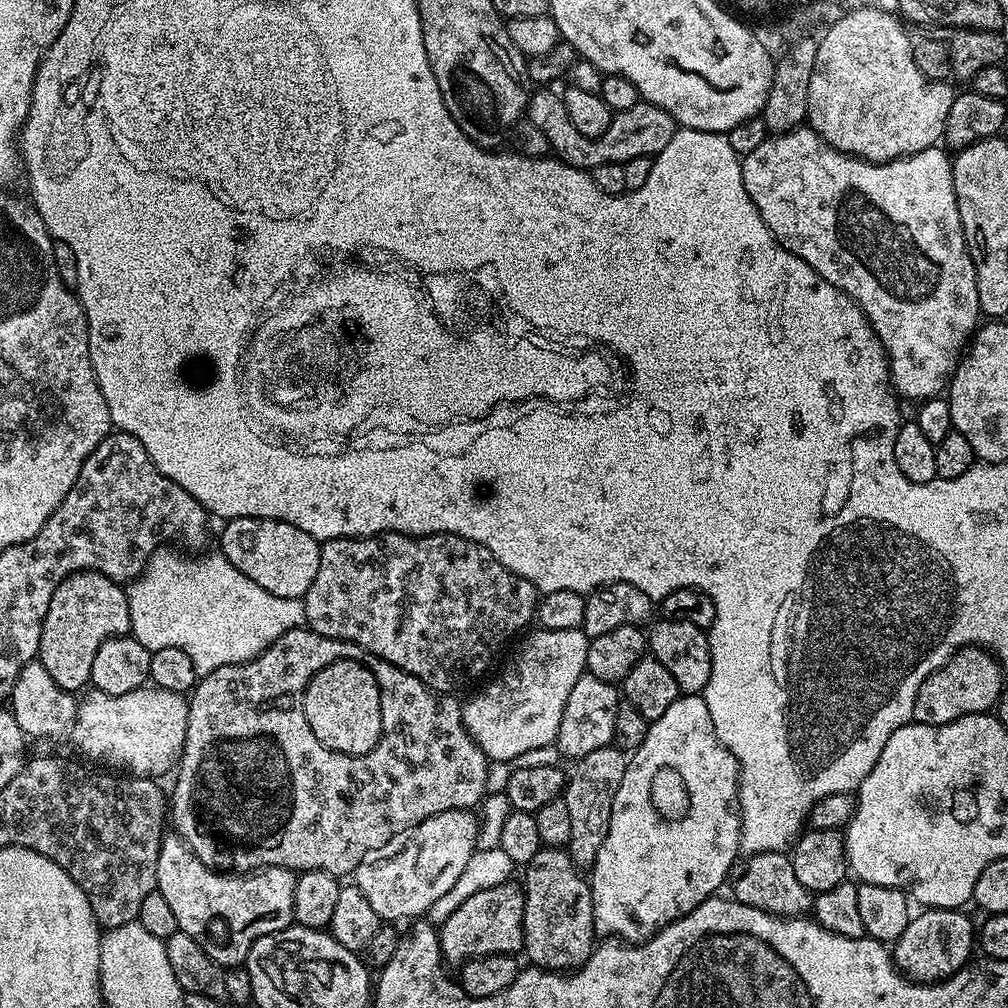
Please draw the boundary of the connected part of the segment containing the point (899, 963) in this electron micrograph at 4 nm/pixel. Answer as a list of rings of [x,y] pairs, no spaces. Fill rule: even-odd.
[[[930,908],[920,913],[913,915],[912,919],[909,920],[908,925],[906,926],[906,930],[902,930],[902,934],[894,941],[891,945],[890,951],[892,953],[893,961],[897,968],[900,969],[901,972],[904,973],[905,976],[908,977],[909,980],[918,983],[918,984],[934,984],[941,980],[946,980],[948,977],[953,976],[956,972],[960,971],[961,968],[965,967],[969,963],[968,955],[971,954],[972,948],[974,952],[974,945],[977,943],[978,936],[977,933],[974,931],[974,924],[972,928],[972,920],[970,917],[967,916],[967,911],[964,910],[953,910],[950,908]]]

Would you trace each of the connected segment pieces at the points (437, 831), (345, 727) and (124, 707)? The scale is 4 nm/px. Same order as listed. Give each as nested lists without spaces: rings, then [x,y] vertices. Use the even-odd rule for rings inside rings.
[[[467,808],[434,814],[378,850],[367,852],[354,873],[354,886],[366,894],[381,921],[423,917],[458,882],[458,874],[466,870],[466,862],[478,851],[479,828],[477,813]]]
[[[356,658],[336,660],[322,671],[315,672],[312,680],[308,682],[308,689],[304,691],[304,713],[314,738],[318,738],[318,742],[325,744],[330,750],[341,752],[343,756],[365,756],[367,752],[374,750],[381,732],[384,731],[378,682],[371,667],[367,663],[359,664],[360,662]]]
[[[155,686],[130,690],[130,694],[102,694],[95,690],[89,693],[84,701],[81,699],[77,703],[74,721],[76,744],[89,756],[89,761],[101,760],[104,763],[101,765],[109,769],[145,778],[160,778],[171,764],[173,767],[179,761],[188,725],[188,700],[181,693],[167,692]]]

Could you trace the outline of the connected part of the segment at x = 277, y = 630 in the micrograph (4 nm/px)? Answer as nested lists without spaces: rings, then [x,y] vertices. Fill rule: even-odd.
[[[157,551],[144,571],[127,585],[131,635],[150,650],[178,646],[186,650],[197,673],[207,674],[227,664],[247,664],[278,638],[305,623],[304,601],[278,598],[262,590],[219,554],[187,560]]]

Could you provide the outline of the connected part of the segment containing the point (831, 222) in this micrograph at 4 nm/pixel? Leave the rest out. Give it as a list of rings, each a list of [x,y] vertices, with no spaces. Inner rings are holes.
[[[801,126],[781,136],[769,135],[768,139],[762,142],[762,146],[758,146],[758,150],[753,150],[749,156],[743,157],[740,166],[746,194],[754,202],[766,226],[785,248],[790,249],[798,258],[802,258],[806,266],[822,274],[826,282],[838,286],[838,290],[845,292],[863,310],[864,317],[872,323],[872,329],[876,331],[876,337],[884,347],[888,358],[890,384],[895,395],[900,398],[905,396],[908,400],[916,400],[915,402],[939,397],[949,387],[950,377],[982,316],[978,302],[976,267],[972,265],[972,254],[968,251],[967,242],[964,241],[964,227],[954,194],[952,160],[947,154],[949,155],[943,147],[937,146],[915,152],[907,158],[889,160],[886,164],[874,164],[870,160],[858,160],[855,156],[847,156],[845,152],[831,148],[813,128]]]

